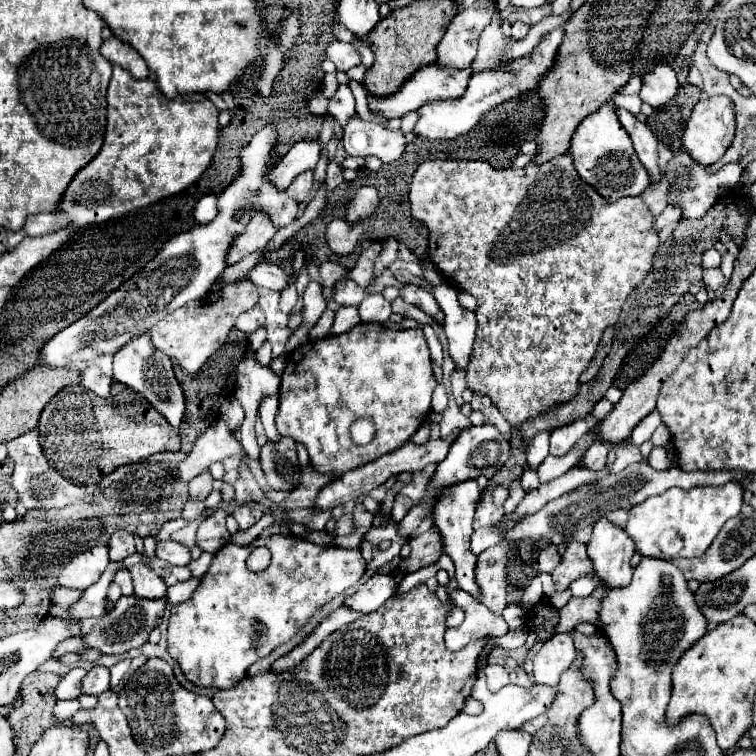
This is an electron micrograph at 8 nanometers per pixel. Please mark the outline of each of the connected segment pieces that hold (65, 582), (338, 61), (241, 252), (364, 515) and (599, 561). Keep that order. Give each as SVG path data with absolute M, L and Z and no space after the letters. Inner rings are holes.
M97 545L91 547L83 553L77 553L59 573L59 585L69 587L69 589L79 589L85 591L91 587L107 569L109 565L109 555L107 555L107 545Z
M333 41L327 45L327 57L337 65L337 71L349 71L351 67L361 63L357 49L353 45L341 43L341 41Z
M257 213L251 223L247 225L247 231L243 235L239 235L235 239L235 243L231 245L231 251L229 251L229 265L241 261L245 255L253 253L253 251L259 251L267 245L267 241L277 233L273 221L269 215L265 213Z
M363 503L355 505L355 509L353 509L353 525L355 525L355 531L357 531L359 535L365 535L365 533L371 529L373 517L375 517L375 515L371 515L371 513L363 507Z
M605 517L595 523L587 553L591 555L595 573L603 585L627 587L631 583L633 567L629 561L635 553L635 545L623 529L615 527Z

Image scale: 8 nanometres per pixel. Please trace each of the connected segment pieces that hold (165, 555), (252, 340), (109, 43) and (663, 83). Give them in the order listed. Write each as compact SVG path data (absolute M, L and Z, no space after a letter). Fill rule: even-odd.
M161 541L157 543L157 551L155 555L159 559L165 559L169 561L171 565L189 565L191 561L191 555L189 555L189 549L177 541Z
M260 327L257 331L248 336L248 347L249 349L256 352L265 342L265 340L266 340L266 328Z
M111 37L111 39L103 41L99 51L103 53L103 57L107 61L123 67L135 79L147 79L149 77L149 69L145 65L145 61L139 57L139 53L131 45L125 45L123 41L119 41L117 37Z
M659 63L651 73L641 77L641 101L649 103L653 109L669 105L677 97L679 81L675 71L667 63Z

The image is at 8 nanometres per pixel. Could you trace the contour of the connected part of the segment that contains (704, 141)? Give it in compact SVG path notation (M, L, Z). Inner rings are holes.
M707 97L701 99L691 111L681 141L685 151L691 155L695 163L713 165L725 155L727 147L733 141L733 135L735 135L735 105L727 97Z

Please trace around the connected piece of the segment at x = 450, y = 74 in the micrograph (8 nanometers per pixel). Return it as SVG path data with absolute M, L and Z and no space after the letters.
M433 63L417 70L403 85L401 89L397 89L393 95L387 97L375 97L371 93L367 93L367 103L369 103L369 111L371 113L381 113L387 119L397 119L403 117L409 112L416 111L429 101L435 100L454 100L463 95L463 91L467 89L468 81L471 76L472 69L453 69L449 67L440 67L437 63Z

